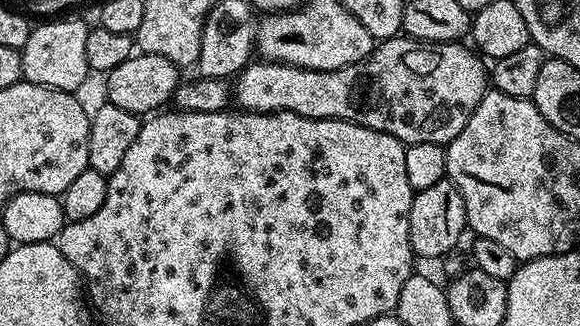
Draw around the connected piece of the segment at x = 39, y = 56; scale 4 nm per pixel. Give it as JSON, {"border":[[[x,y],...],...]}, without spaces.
{"border":[[[55,17],[32,26],[29,41],[21,49],[23,57],[22,78],[28,83],[36,83],[58,91],[78,92],[78,87],[89,76],[89,68],[85,61],[85,37],[89,30],[88,24],[83,24],[75,17]]]}

